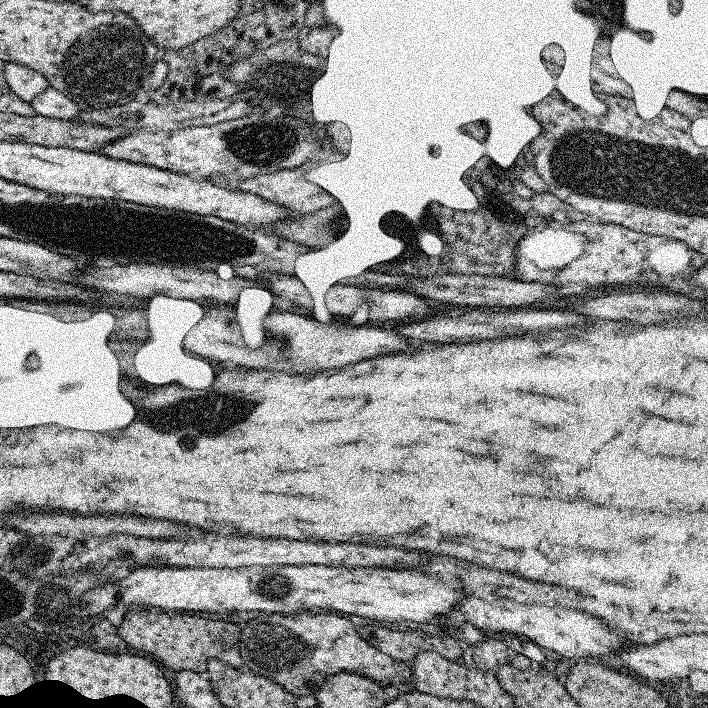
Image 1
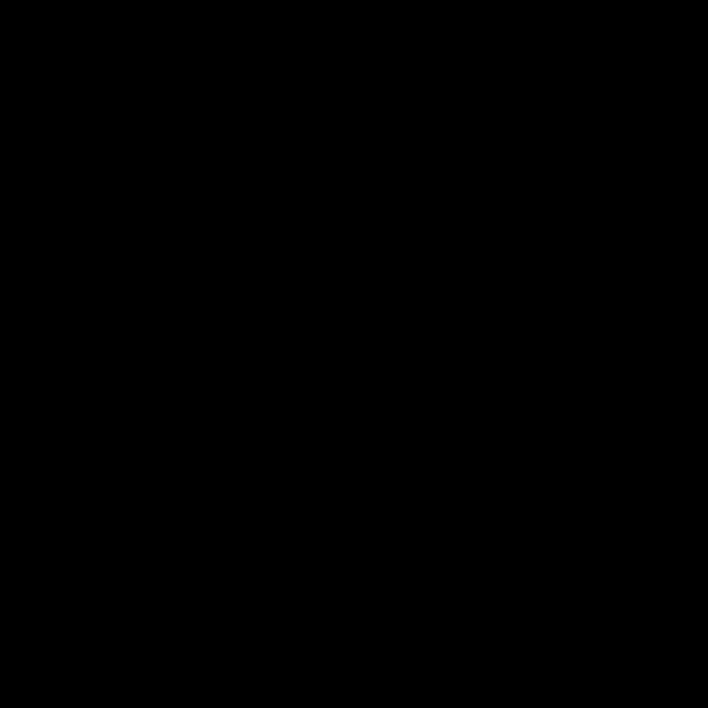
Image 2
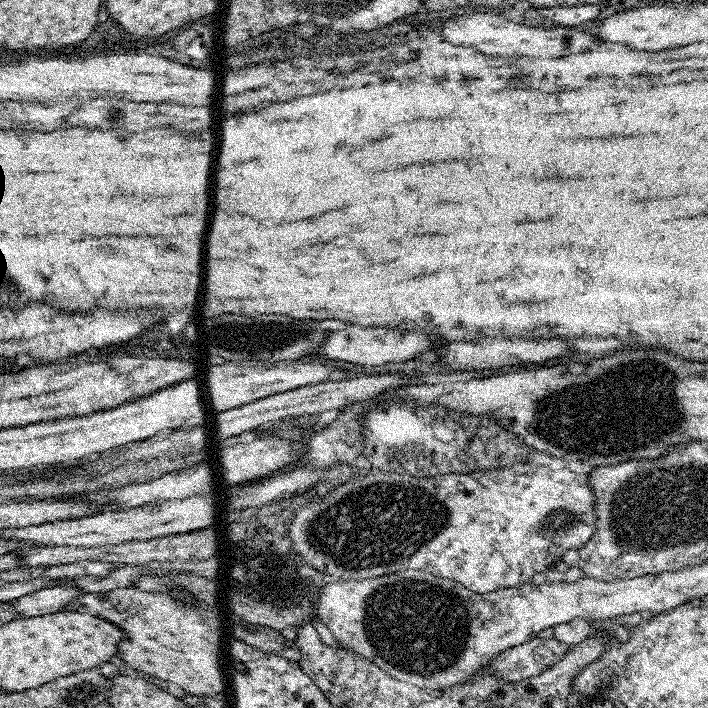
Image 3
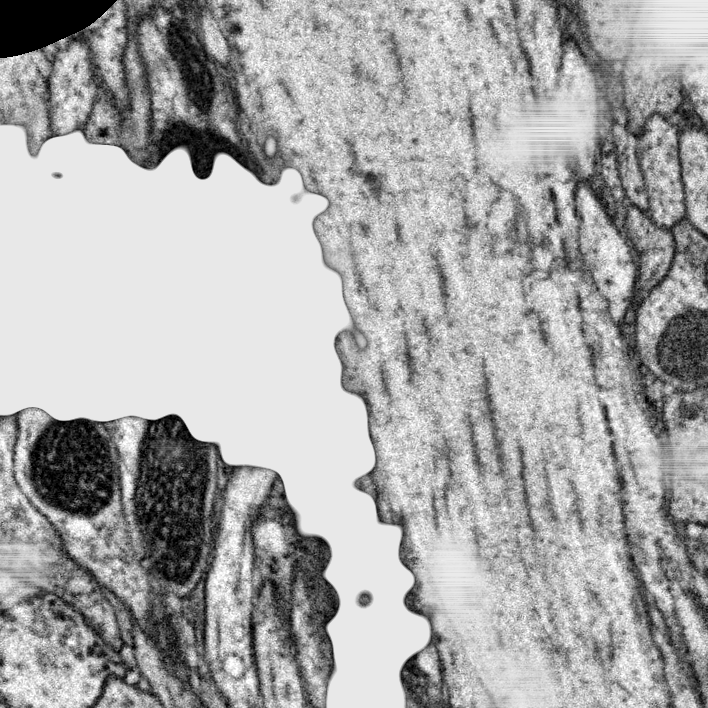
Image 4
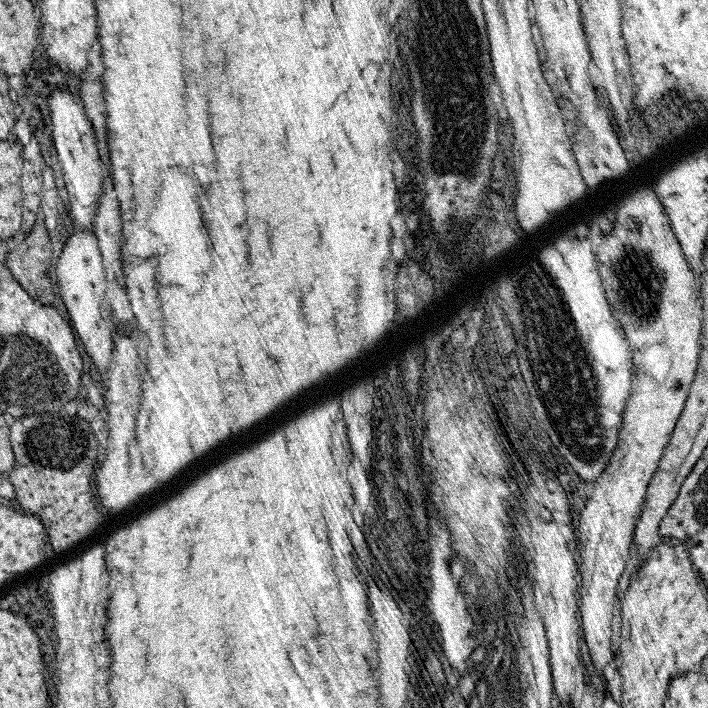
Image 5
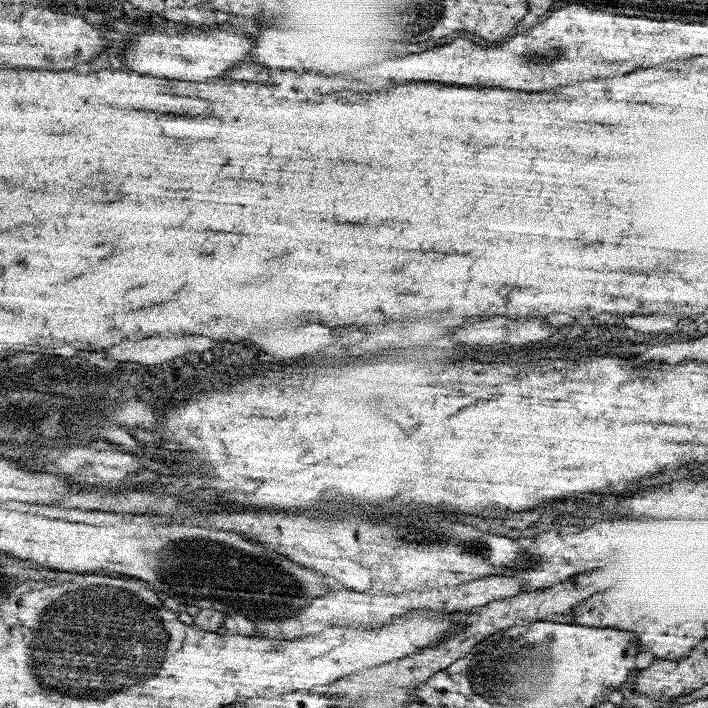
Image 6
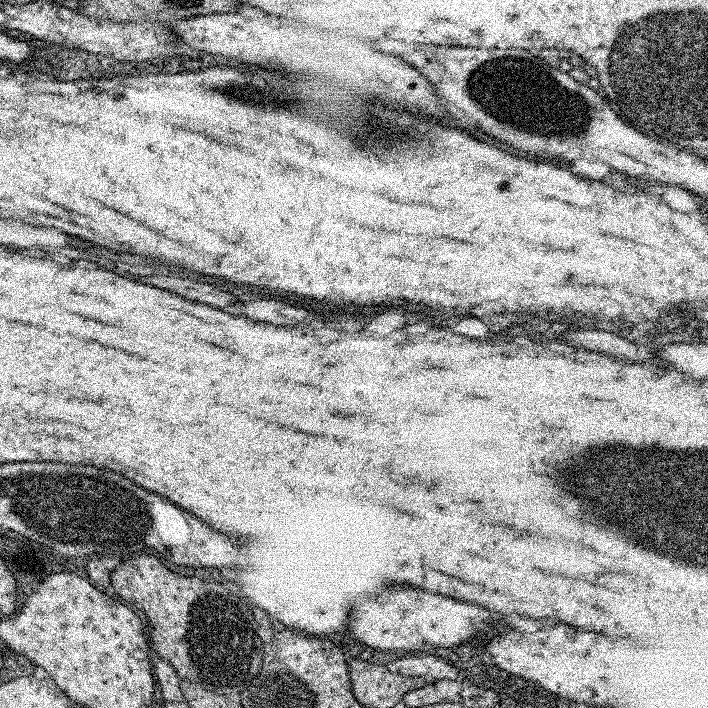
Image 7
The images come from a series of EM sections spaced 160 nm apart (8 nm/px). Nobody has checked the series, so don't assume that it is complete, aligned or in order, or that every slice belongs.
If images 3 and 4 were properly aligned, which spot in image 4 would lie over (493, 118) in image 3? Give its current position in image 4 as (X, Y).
(524, 268)

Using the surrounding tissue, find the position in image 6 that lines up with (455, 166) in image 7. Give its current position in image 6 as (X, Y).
(291, 500)

